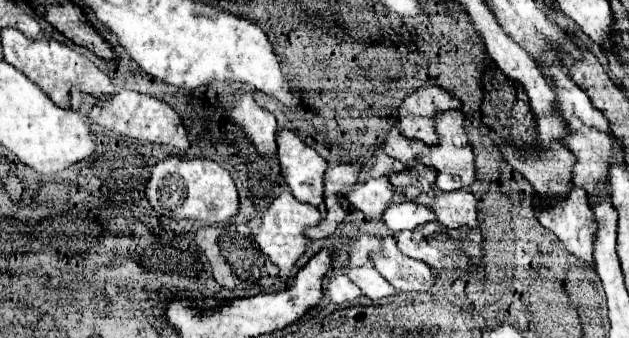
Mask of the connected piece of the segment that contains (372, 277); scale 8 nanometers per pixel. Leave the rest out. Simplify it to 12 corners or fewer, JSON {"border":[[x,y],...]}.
{"border":[[372,264],[348,266],[346,276],[364,296],[380,300],[396,294]]}

